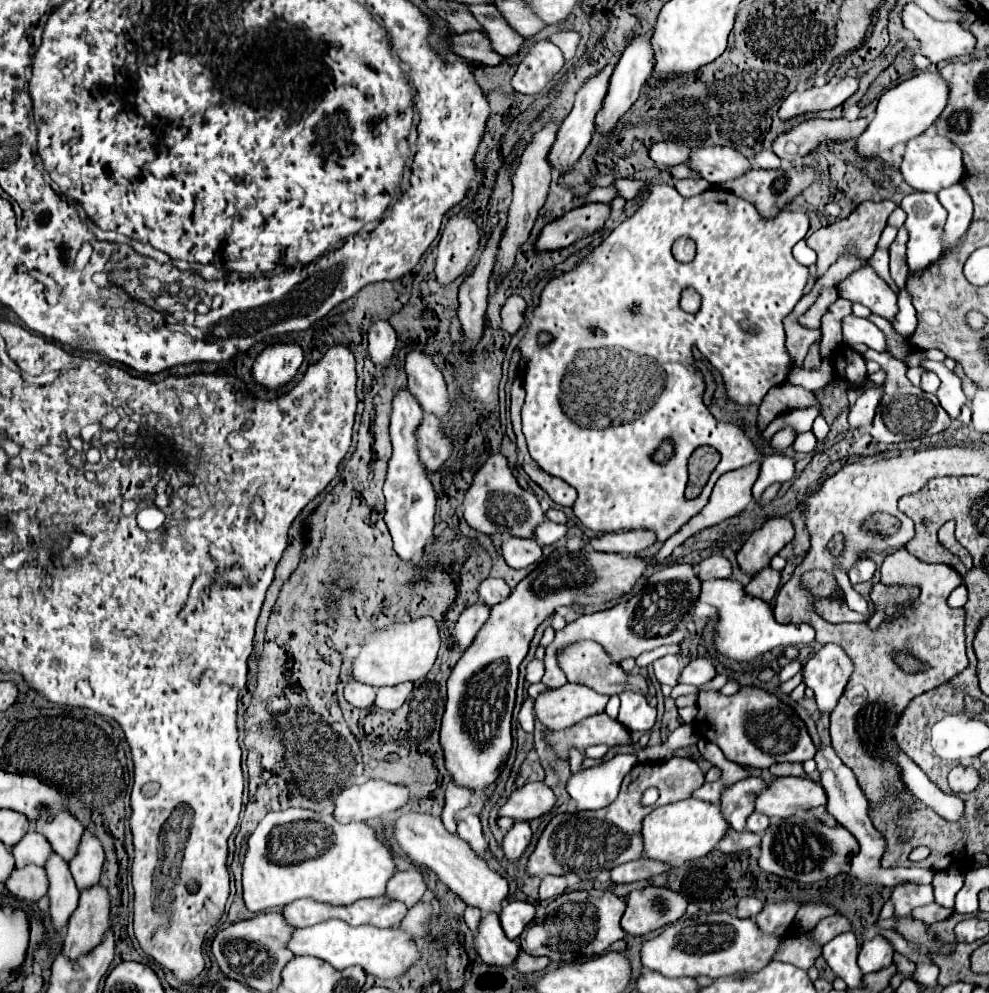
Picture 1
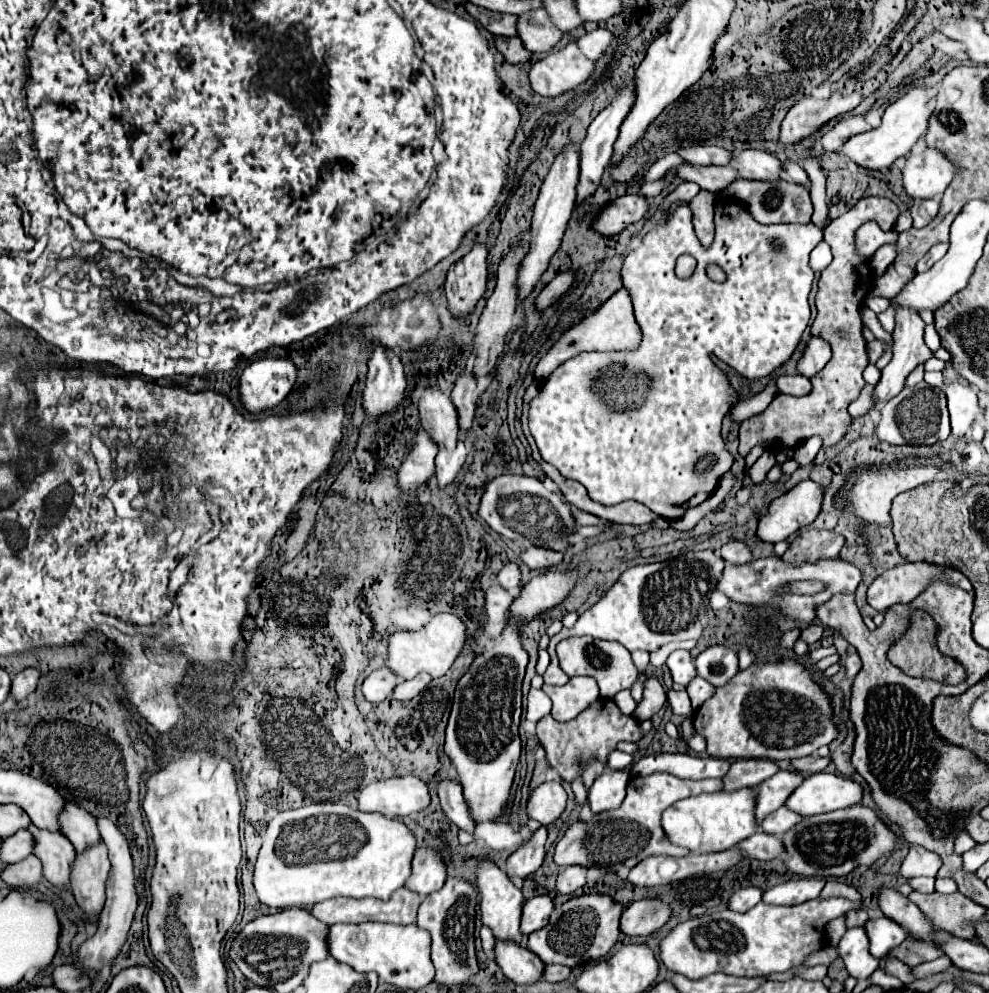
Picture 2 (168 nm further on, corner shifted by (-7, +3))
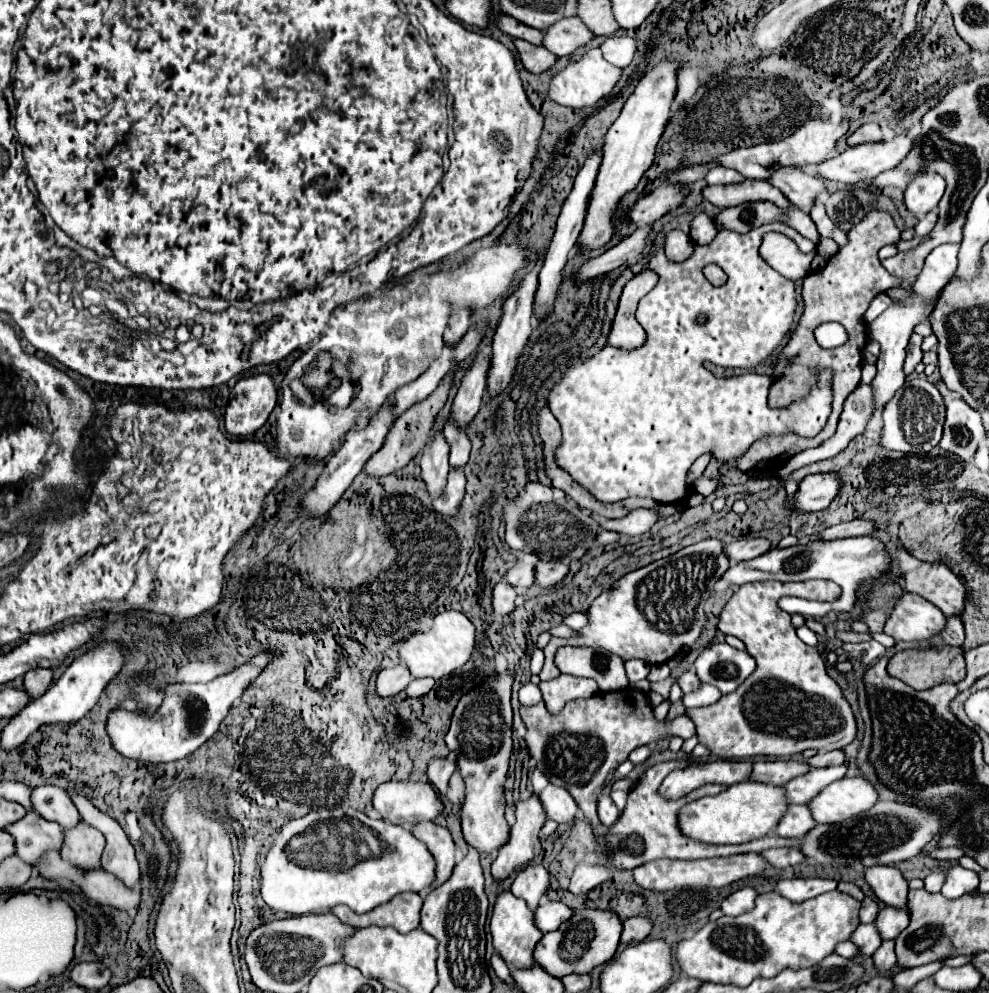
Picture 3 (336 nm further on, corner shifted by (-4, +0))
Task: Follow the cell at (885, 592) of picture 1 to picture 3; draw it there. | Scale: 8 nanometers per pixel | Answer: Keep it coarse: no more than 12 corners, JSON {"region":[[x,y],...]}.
{"region":[[958,646],[904,650],[888,674],[914,690],[964,680]]}

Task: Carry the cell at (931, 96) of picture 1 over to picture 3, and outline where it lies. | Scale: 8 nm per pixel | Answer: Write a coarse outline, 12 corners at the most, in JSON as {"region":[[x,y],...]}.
{"region":[[908,132],[858,144],[820,162],[822,178],[856,184],[898,166],[912,148]]}

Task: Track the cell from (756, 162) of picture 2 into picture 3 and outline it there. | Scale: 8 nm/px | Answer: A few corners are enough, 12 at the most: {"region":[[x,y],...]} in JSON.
{"region":[[778,166],[768,182],[804,212],[824,190],[802,168]]}

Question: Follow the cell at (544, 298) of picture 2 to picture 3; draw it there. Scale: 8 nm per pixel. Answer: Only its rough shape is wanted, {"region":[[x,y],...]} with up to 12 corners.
{"region":[[650,226],[586,260],[580,282],[634,262],[644,250]]}

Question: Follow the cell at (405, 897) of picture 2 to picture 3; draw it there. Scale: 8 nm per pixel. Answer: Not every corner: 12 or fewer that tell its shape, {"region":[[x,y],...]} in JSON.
{"region":[[402,892],[368,914],[338,904],[330,912],[348,926],[392,926],[420,924],[422,896]]}

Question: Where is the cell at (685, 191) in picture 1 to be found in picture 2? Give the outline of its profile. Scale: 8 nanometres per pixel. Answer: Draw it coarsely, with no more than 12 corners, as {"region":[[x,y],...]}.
{"region":[[683,181],[665,197],[663,211],[673,203],[691,201],[699,187],[691,181]]}

